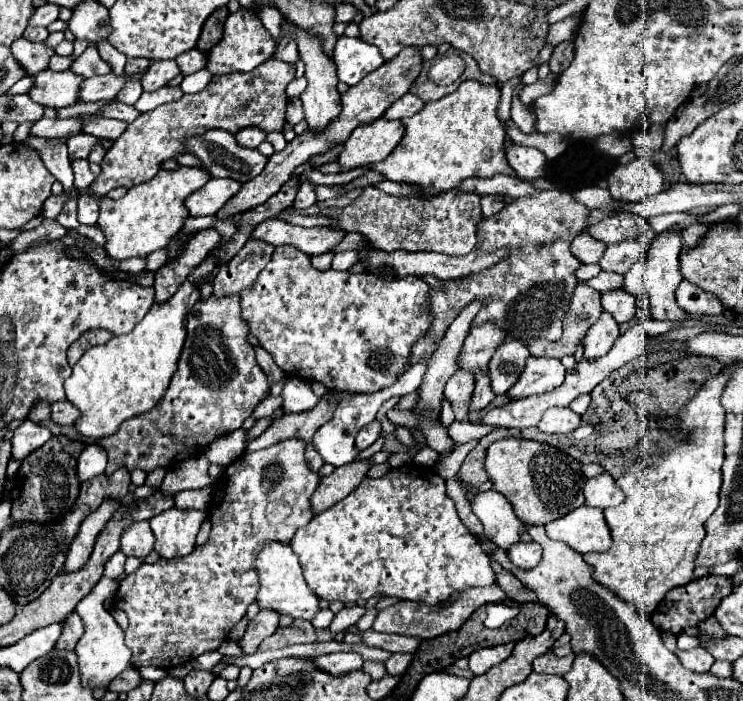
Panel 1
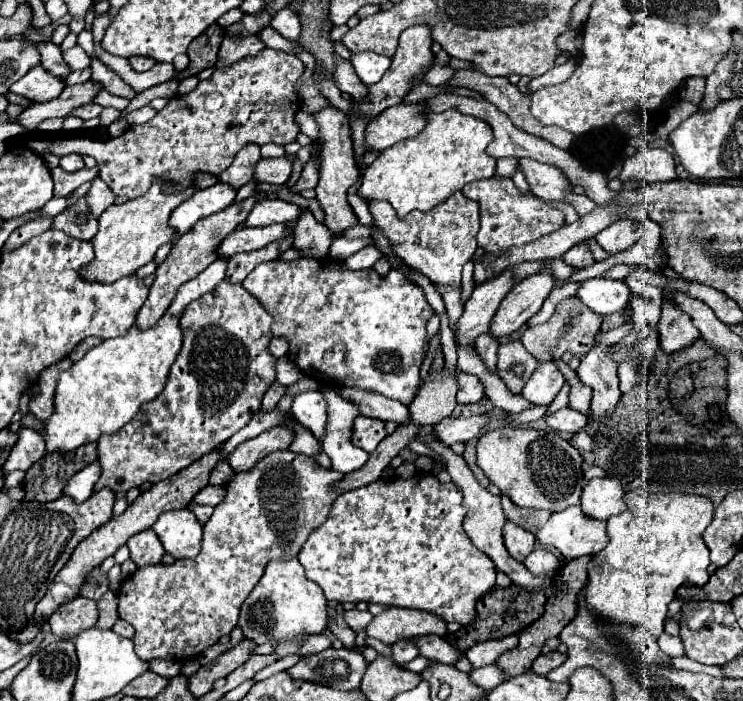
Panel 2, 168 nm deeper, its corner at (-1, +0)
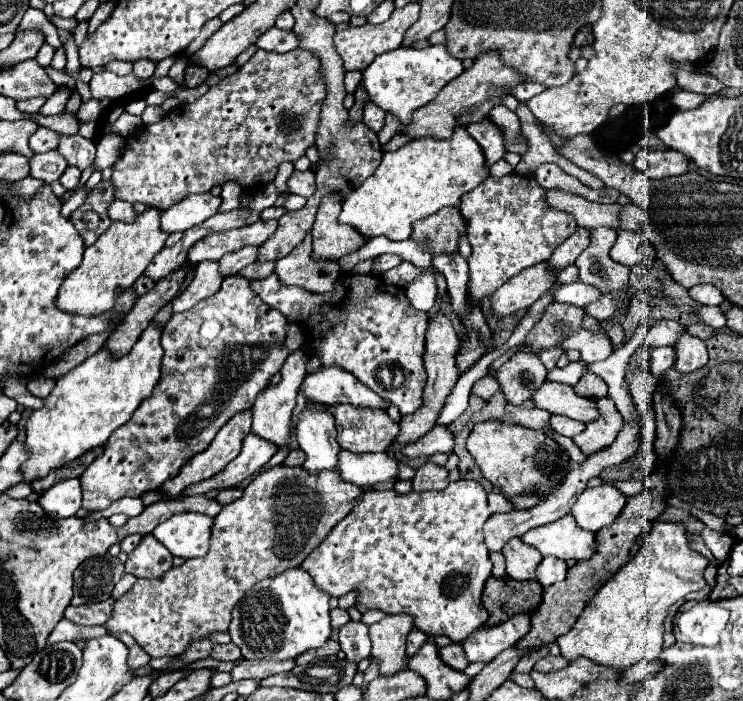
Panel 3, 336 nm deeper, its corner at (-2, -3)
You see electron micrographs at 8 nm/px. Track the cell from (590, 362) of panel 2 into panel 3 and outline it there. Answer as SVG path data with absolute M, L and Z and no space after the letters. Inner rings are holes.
M609 396L597 398L595 404L597 404L597 410L599 410L599 418L591 420L587 424L587 428L573 438L575 444L587 456L609 446L615 440L615 436L617 436L617 432L621 430L621 424L623 424L619 410L615 408L615 402Z

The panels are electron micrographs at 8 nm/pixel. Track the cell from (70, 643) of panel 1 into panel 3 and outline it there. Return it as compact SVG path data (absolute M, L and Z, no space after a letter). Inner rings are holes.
M113 598L97 604L83 604L83 606L67 606L65 618L81 624L81 626L95 626L95 624L105 624L111 616L113 610Z

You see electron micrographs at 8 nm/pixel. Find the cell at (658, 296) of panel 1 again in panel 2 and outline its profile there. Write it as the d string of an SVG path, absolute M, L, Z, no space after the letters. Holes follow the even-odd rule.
M670 301L662 305L662 319L658 323L660 347L664 353L678 353L688 349L696 339L700 339L700 331L692 325L688 313L674 307Z

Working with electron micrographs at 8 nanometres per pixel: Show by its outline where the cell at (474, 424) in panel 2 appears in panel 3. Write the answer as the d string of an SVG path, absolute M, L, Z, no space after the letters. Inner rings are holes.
M435 426L429 434L425 434L415 444L405 446L401 452L409 458L417 458L417 456L431 456L435 452L451 454L453 446L455 446L455 434L449 430L449 426Z

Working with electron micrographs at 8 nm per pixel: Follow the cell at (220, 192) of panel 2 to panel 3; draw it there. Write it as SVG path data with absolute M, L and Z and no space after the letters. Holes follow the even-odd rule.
M209 192L189 196L189 198L173 204L169 210L165 210L161 214L161 230L169 232L169 234L185 232L185 230L201 224L209 216L217 214L221 202L223 202L221 196L213 196Z

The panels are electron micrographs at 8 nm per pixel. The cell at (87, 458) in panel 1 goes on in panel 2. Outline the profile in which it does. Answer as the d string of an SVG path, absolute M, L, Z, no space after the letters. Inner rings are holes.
M90 463L86 465L82 471L78 471L68 485L64 487L64 495L68 495L72 501L82 503L92 495L92 489L96 485L96 479L100 477L100 465L98 463Z

